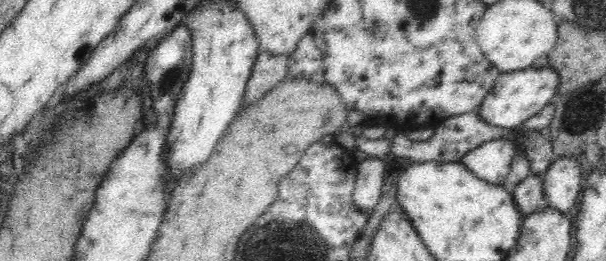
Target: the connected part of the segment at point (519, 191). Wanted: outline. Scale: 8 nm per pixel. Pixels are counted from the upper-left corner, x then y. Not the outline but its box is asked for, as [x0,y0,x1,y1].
[512,174,546,218]

